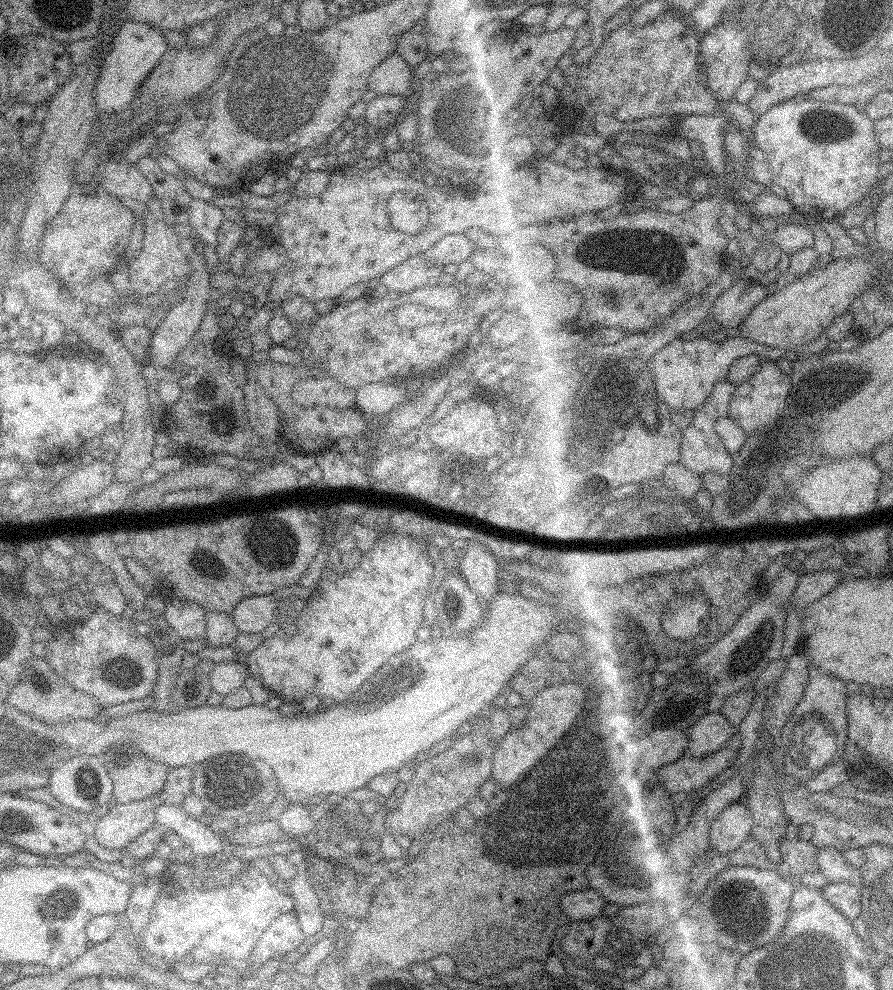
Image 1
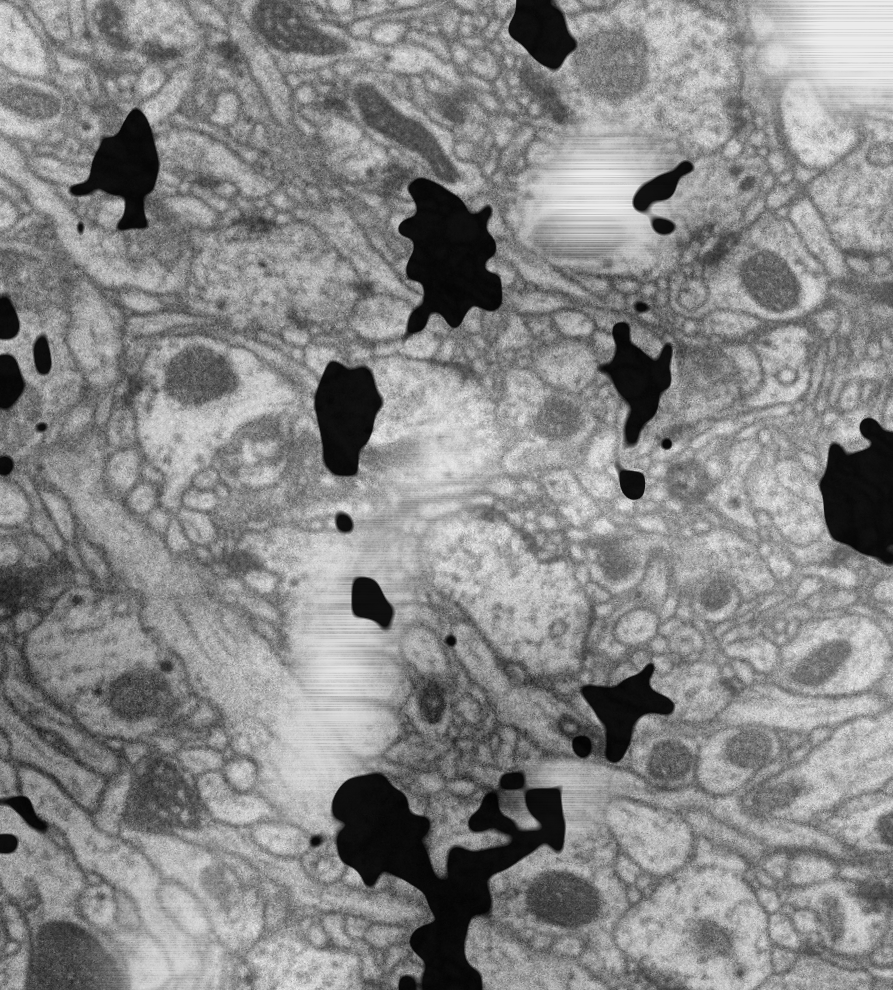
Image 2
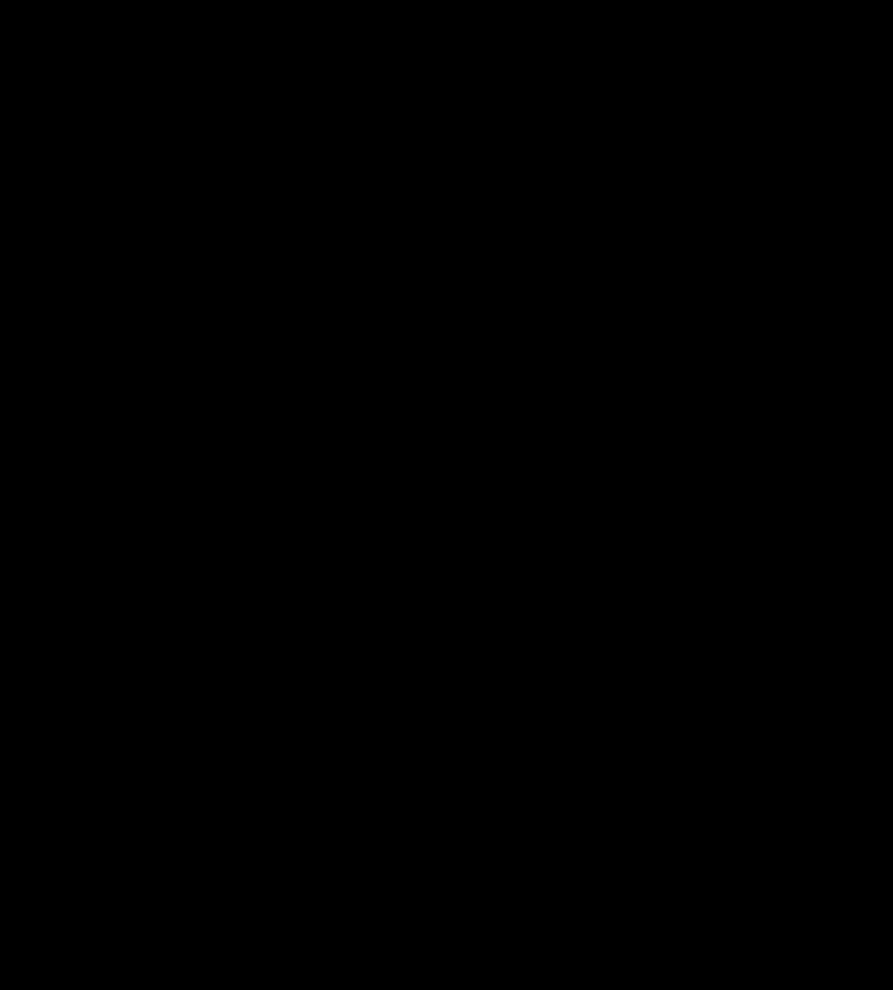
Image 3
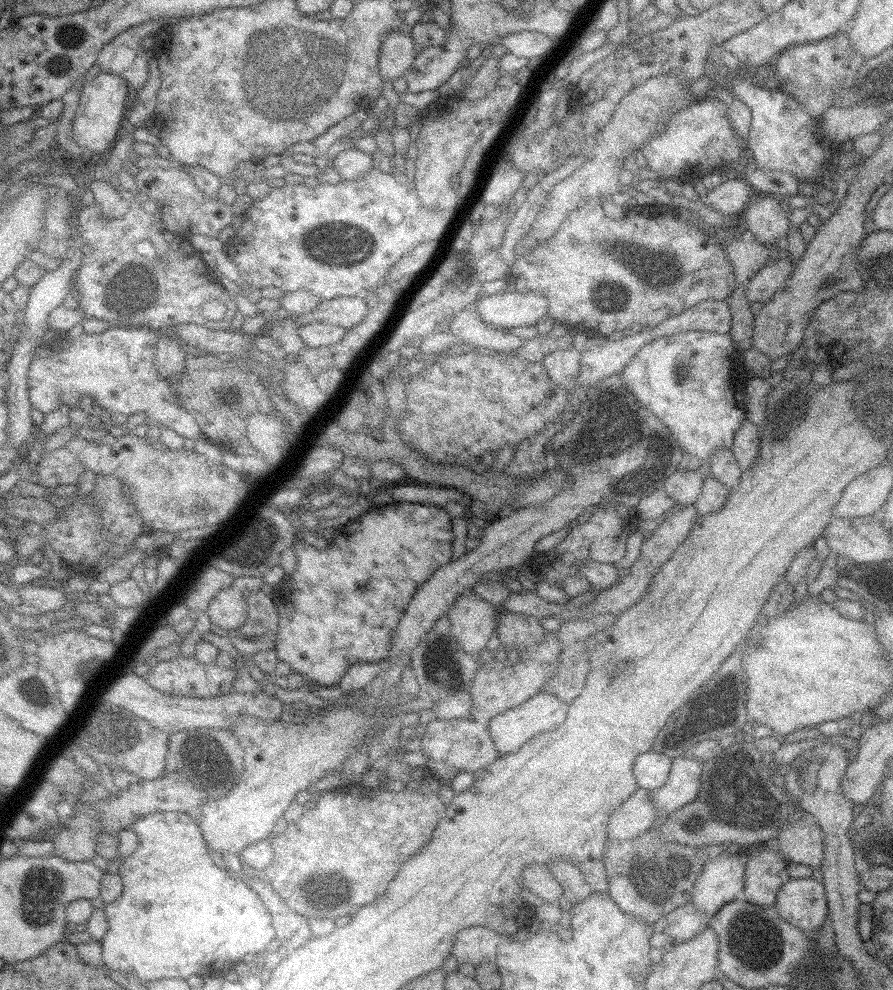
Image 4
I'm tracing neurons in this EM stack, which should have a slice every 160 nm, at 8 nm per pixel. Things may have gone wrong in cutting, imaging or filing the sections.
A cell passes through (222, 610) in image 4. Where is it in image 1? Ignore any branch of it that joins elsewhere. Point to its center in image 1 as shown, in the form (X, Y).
(252, 615)

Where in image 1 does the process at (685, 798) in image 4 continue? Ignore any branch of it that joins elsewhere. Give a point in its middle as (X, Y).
(706, 736)

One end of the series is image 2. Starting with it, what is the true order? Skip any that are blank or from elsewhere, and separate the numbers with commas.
2, 4, 1

